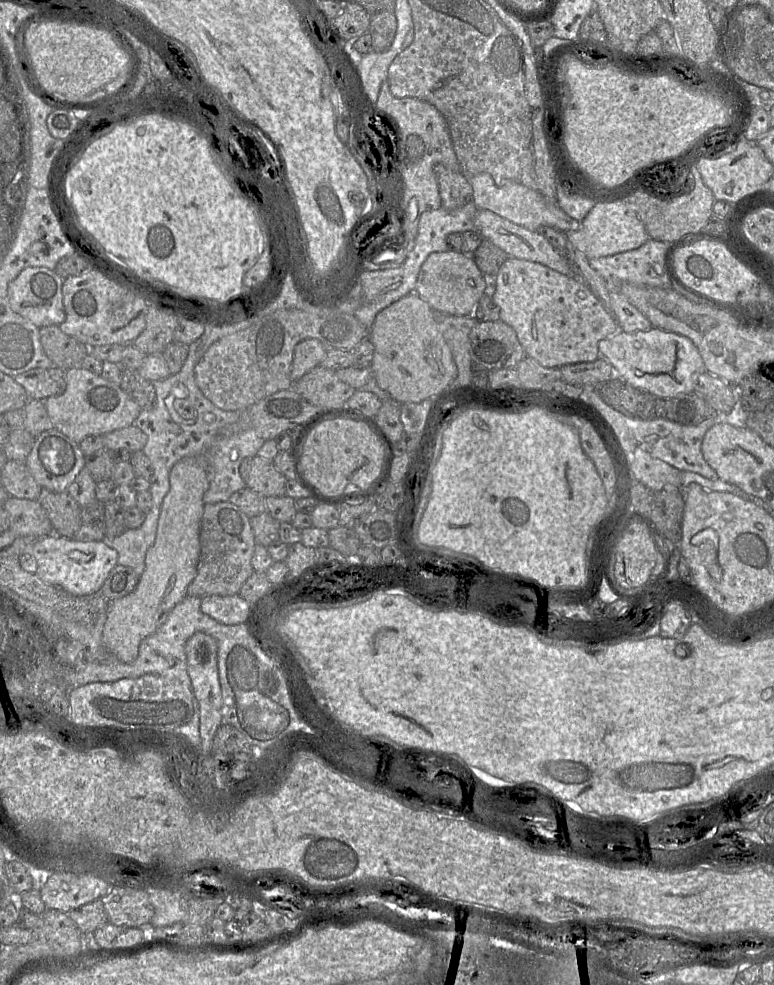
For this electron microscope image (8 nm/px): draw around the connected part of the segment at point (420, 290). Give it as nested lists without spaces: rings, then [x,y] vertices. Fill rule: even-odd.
[[[432,252],[423,262],[415,286],[415,294],[424,299],[437,314],[471,316],[484,295],[486,283],[474,259],[462,252]]]

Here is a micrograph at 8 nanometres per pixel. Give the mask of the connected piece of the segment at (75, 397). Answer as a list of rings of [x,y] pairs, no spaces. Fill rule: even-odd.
[[[82,368],[65,370],[65,380],[65,391],[43,402],[53,428],[78,444],[88,436],[106,435],[131,426],[142,410],[119,384],[107,381],[88,370]]]

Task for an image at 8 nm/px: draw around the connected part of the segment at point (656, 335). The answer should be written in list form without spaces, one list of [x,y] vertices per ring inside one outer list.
[[[657,327],[633,333],[619,330],[617,333],[602,339],[598,344],[598,349],[599,358],[605,358],[611,364],[614,376],[635,388],[660,398],[672,398],[681,393],[693,392],[697,376],[705,371],[703,359],[689,338]]]

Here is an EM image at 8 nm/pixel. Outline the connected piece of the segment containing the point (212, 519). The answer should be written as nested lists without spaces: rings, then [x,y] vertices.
[[[231,502],[204,504],[200,527],[200,559],[197,575],[188,586],[187,595],[206,597],[238,594],[254,572],[251,564],[255,549],[250,518]]]

